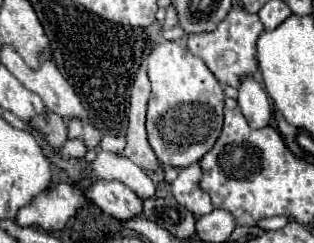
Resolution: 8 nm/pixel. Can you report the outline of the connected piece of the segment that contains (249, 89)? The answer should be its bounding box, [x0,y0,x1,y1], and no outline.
[238,76,270,128]

